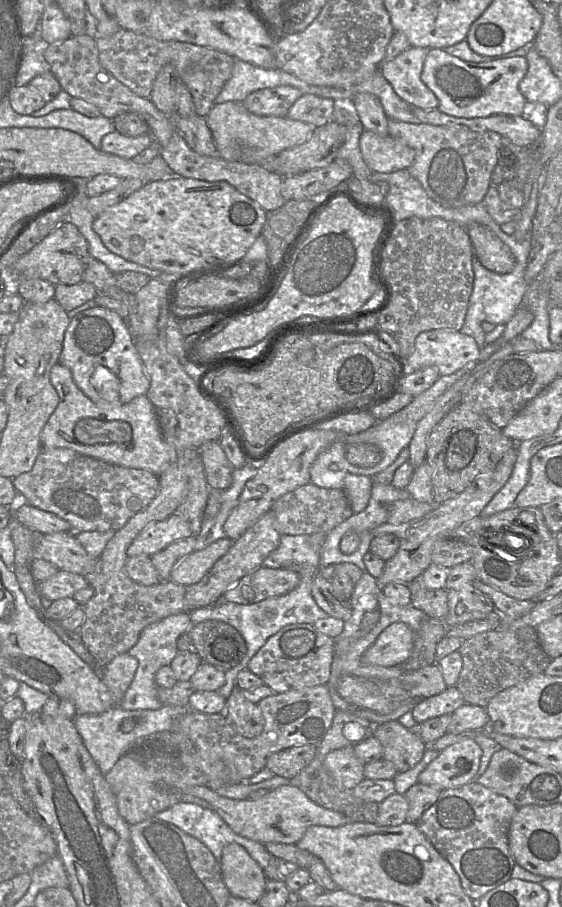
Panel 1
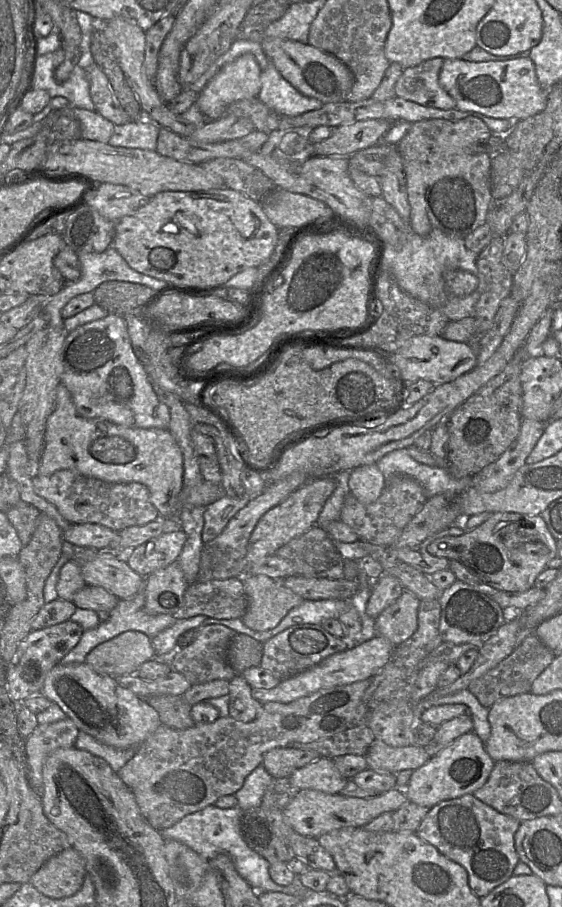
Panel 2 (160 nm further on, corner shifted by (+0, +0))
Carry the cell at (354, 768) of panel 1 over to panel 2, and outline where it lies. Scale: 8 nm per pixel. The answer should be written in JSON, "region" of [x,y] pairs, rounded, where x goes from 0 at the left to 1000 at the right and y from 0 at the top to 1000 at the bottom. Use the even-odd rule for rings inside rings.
{"region":[[[569,835],[527,849],[512,857],[518,871],[566,871],[582,875],[605,875],[621,860],[600,849],[593,837]]]}

